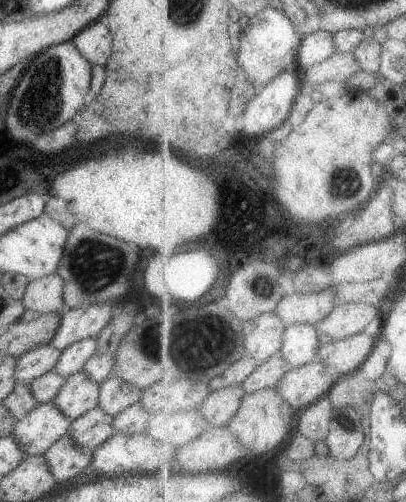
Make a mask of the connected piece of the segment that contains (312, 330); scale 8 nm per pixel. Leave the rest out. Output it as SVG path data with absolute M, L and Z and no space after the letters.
M293 324L287 330L285 340L285 358L293 366L305 366L319 360L321 338L319 330L313 324Z

